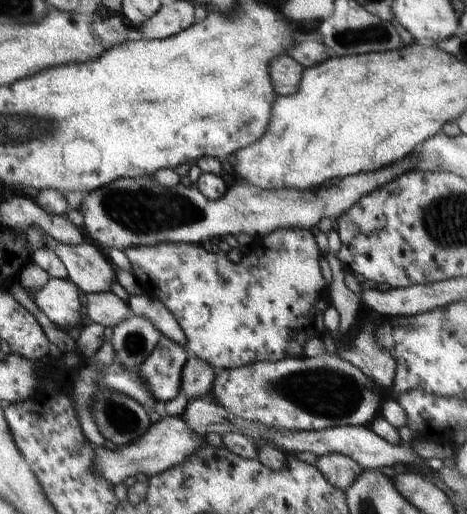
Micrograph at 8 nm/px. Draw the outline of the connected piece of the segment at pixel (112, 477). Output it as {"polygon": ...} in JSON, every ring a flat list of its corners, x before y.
{"polygon":[[168,415,155,424,151,424,143,435,137,437,132,443,123,445,116,450,90,443,93,448,93,469,97,470,97,473,106,478,106,481,109,481,113,486,117,483,124,483,125,479,134,477,138,473,142,473,147,477,155,476,176,464,180,464,191,453,197,452,197,449,201,448,204,439,205,437,195,434,189,428,182,415]]}

